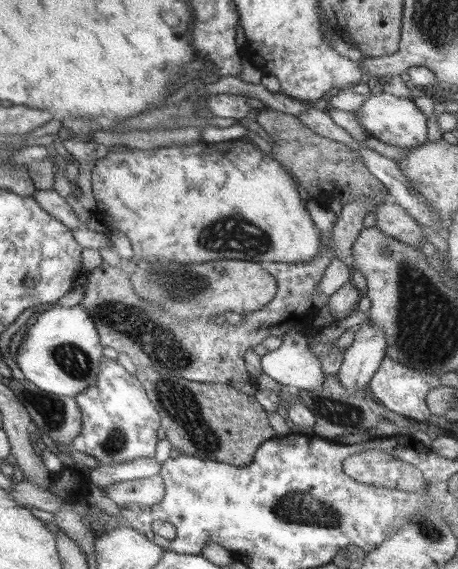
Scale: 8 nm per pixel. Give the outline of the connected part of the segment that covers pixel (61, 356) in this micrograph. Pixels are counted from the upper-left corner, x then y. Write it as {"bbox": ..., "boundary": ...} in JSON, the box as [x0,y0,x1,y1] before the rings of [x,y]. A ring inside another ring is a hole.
{"bbox":[16,305,104,397],"boundary":[[[80,305],[72,308],[49,306],[33,318],[30,327],[27,328],[17,350],[16,366],[24,373],[24,378],[34,383],[40,390],[55,395],[75,397],[96,383],[96,377],[100,371],[100,359],[104,355],[102,347],[94,320],[90,319],[84,307]]]}

